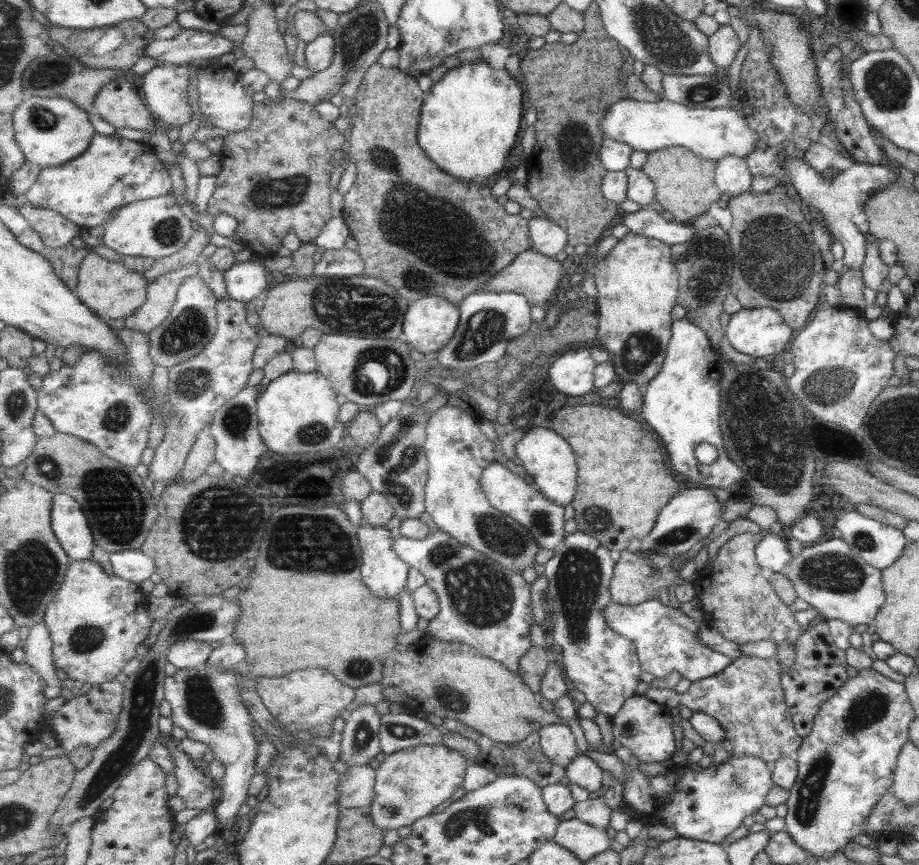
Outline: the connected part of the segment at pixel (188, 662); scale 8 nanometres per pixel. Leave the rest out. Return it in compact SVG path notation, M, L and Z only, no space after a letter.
M181 639L169 647L168 662L178 670L195 668L210 659L213 648L208 642L195 639Z

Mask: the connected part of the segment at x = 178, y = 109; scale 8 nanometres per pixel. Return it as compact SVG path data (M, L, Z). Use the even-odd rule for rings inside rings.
M162 64L143 75L141 89L145 103L160 123L166 122L177 128L191 122L193 108L189 98L189 72L194 67L201 68L201 64Z

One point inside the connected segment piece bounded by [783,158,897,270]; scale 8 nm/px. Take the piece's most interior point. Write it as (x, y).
(836, 199)

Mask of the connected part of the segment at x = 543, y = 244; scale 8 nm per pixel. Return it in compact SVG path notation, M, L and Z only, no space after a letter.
M534 214L530 219L530 237L533 250L555 257L568 244L567 229L542 214Z

